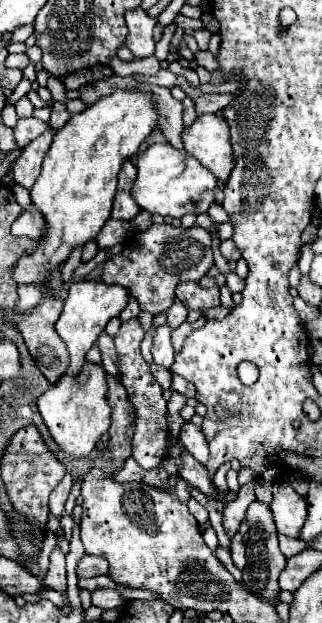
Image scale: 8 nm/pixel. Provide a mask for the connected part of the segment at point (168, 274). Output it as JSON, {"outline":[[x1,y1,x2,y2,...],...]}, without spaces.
{"outline":[[153,224,145,232,137,232,123,248,121,254,111,256,103,268,103,282,119,284,131,290,137,298,141,310,151,314,167,312,175,300,175,286,179,282,199,282,201,276,213,266,211,232,201,226,191,226,187,230,175,228,171,224]]}

